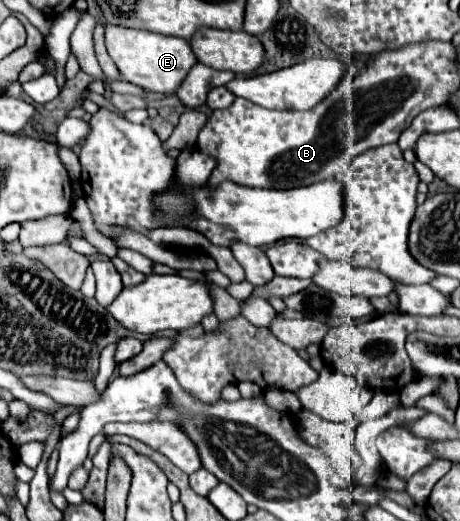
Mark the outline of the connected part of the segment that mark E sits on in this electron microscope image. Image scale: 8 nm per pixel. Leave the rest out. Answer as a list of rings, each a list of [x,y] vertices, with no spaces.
[[[106,25],[106,49],[124,81],[156,93],[174,93],[196,63],[188,41],[130,27]]]

